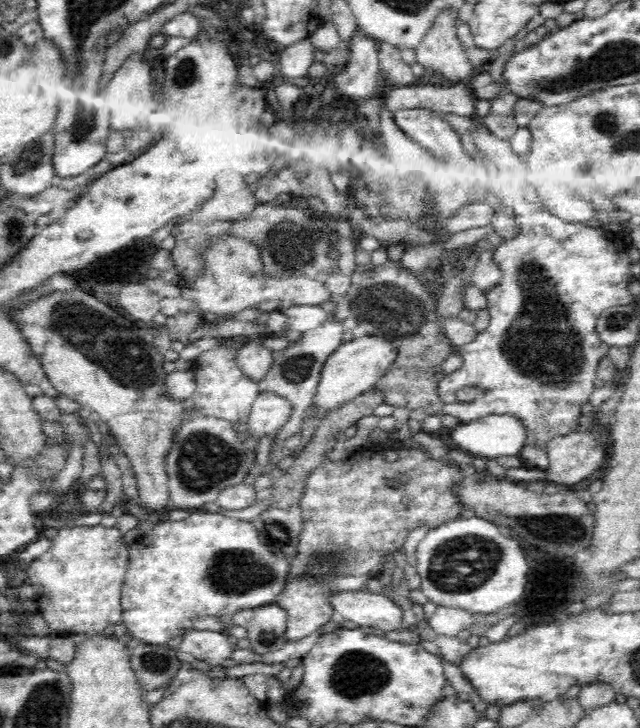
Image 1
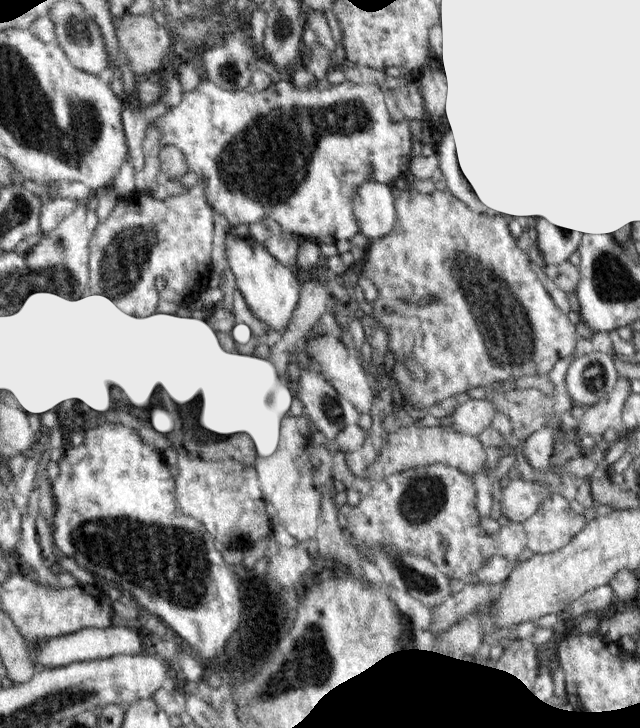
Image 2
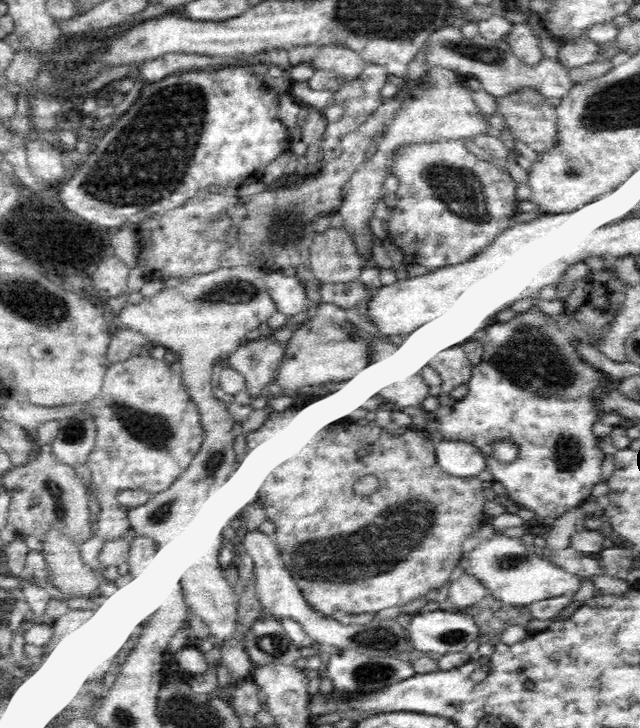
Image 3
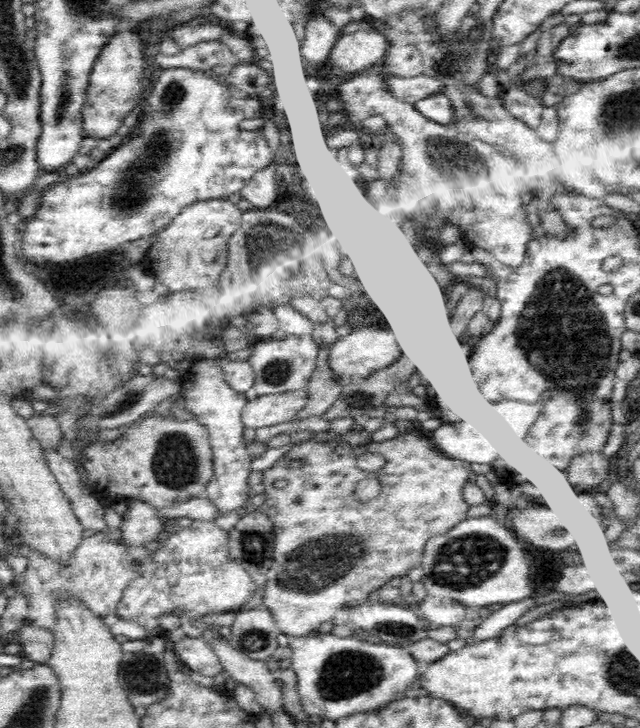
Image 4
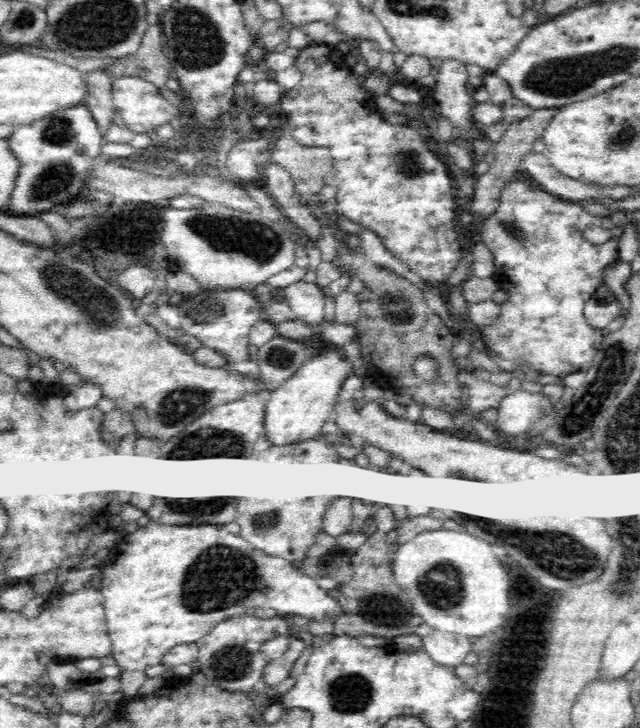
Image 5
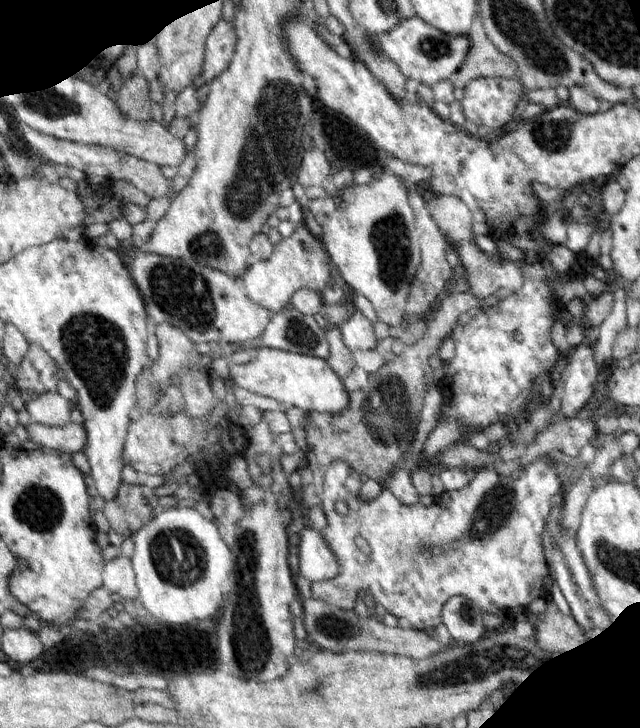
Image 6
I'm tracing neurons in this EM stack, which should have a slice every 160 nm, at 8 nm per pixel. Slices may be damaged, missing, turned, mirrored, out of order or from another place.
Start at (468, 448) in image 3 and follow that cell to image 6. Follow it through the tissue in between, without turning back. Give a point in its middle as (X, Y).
(317, 562)

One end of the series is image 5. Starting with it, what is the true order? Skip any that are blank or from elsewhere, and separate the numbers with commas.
5, 6, 1, 4, 2, 3

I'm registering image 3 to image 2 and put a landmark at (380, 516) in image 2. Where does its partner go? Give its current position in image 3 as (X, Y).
(155, 392)

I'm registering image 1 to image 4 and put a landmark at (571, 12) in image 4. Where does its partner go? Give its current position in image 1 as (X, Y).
(548, 23)

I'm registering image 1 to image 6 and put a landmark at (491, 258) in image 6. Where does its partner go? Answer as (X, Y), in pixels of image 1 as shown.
(291, 163)

